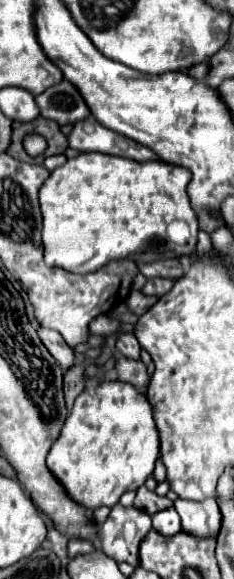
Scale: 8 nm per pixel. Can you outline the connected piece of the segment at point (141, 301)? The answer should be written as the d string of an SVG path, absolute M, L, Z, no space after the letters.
M131 291L129 297L125 299L125 305L127 305L129 311L133 311L135 315L141 315L141 313L145 313L149 307L153 307L155 301L157 301L157 297L149 297L149 295L141 293L141 291Z

